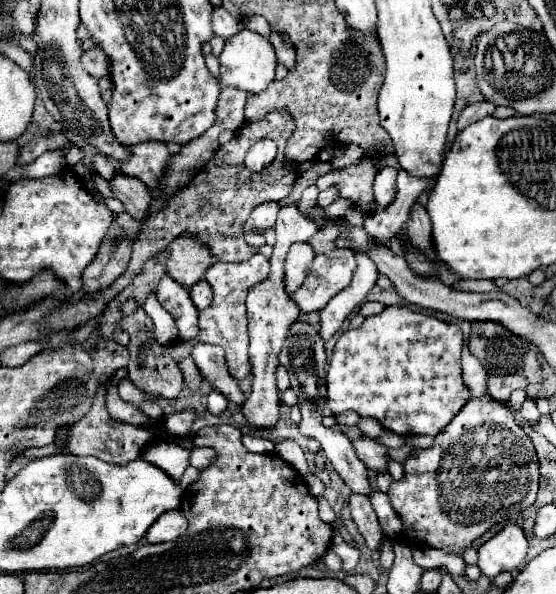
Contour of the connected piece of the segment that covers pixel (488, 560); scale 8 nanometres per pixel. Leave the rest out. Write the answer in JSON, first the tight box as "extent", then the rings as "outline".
{"extent":[478,524,528,578],"outline":[[[518,524],[504,526],[496,536],[478,548],[478,568],[484,576],[494,578],[500,572],[512,572],[526,558],[528,540]]]}

